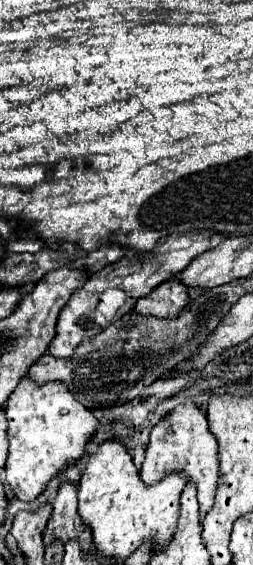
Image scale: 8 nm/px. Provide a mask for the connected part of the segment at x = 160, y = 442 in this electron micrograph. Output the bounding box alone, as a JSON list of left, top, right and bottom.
[140,403,218,523]

